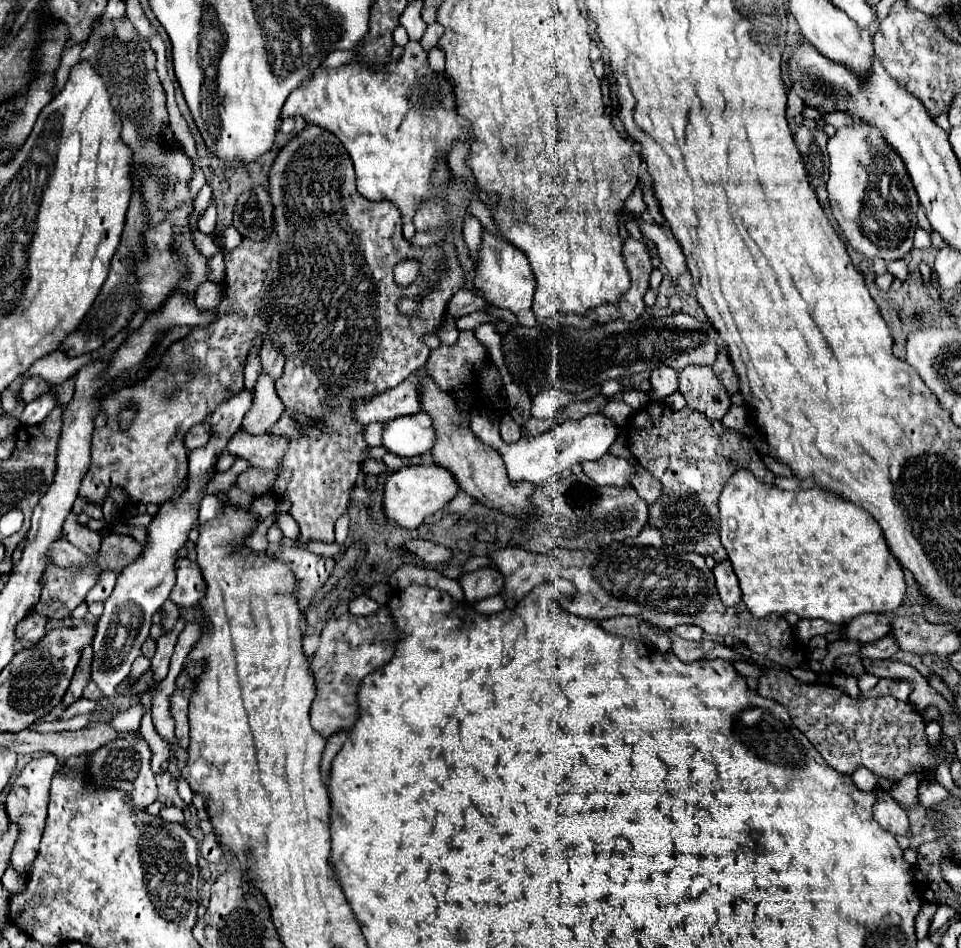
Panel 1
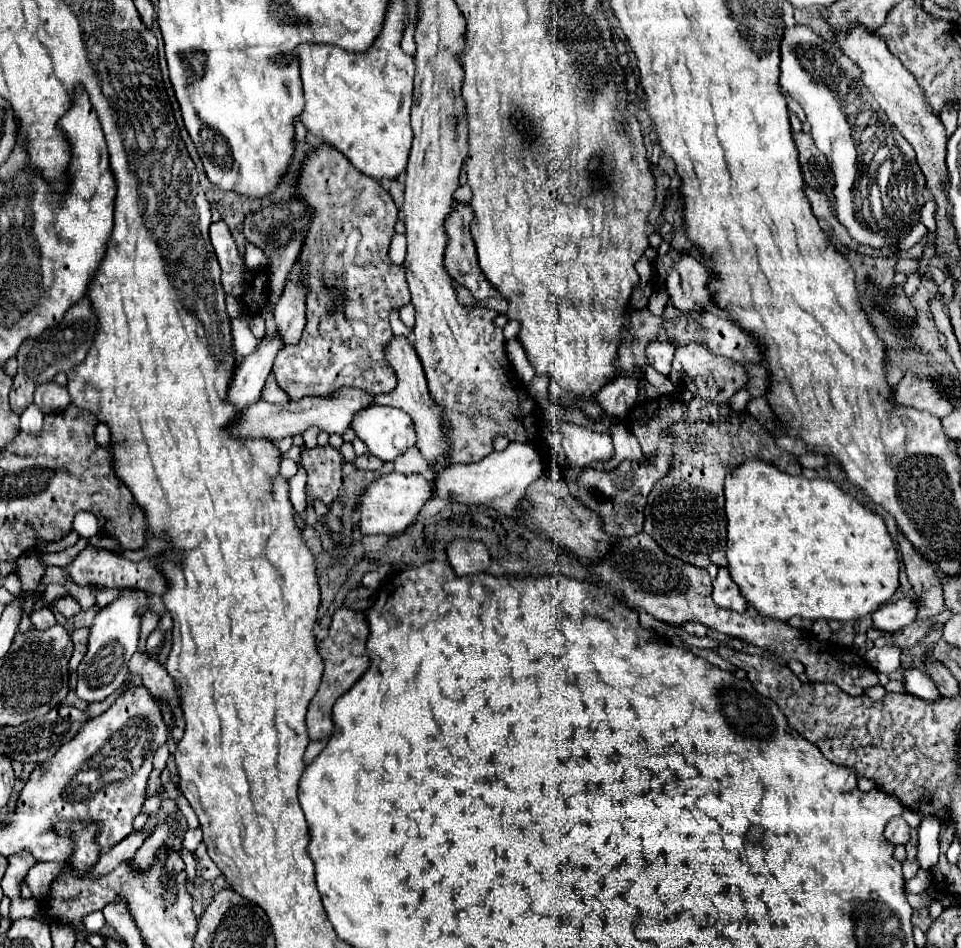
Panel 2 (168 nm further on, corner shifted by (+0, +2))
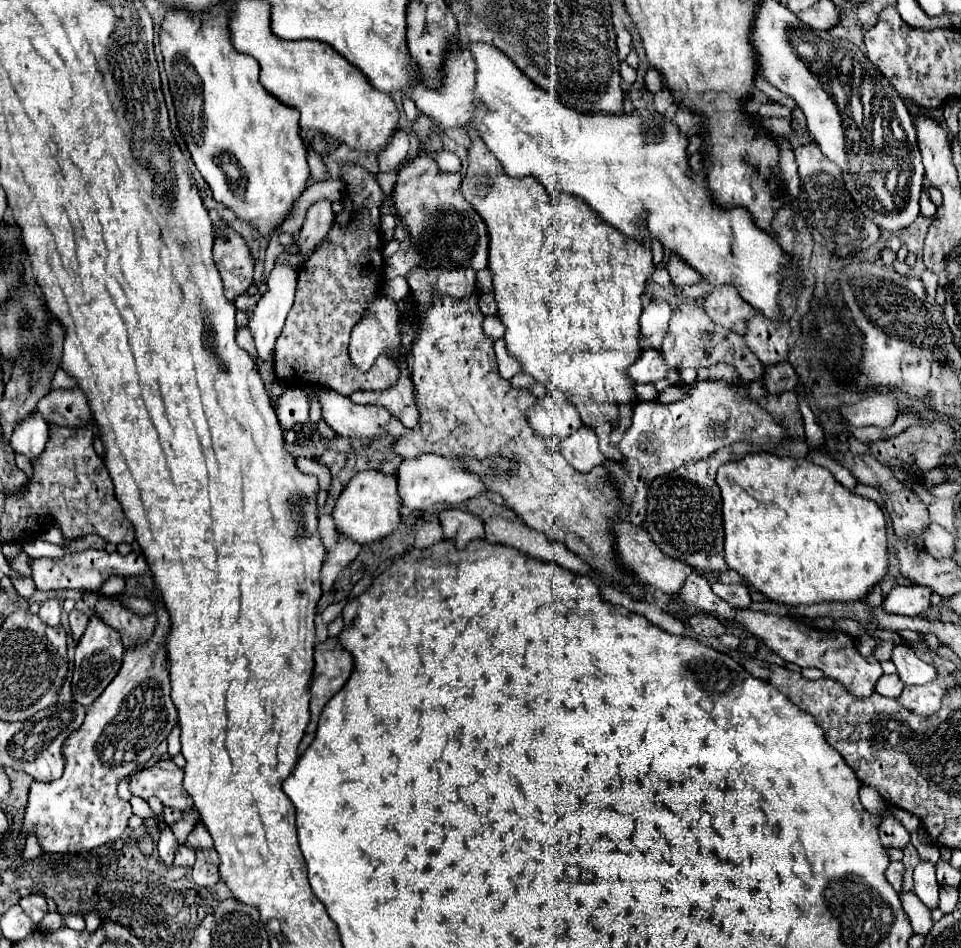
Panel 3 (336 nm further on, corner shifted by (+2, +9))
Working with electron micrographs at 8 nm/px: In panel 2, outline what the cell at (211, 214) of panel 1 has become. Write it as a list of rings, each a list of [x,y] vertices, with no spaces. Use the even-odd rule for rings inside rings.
[[[224,221],[212,223],[210,225],[210,239],[212,239],[212,247],[216,251],[216,259],[220,263],[222,269],[222,285],[226,295],[232,297],[240,297],[244,291],[244,257],[238,253],[236,243],[230,235],[230,229]]]

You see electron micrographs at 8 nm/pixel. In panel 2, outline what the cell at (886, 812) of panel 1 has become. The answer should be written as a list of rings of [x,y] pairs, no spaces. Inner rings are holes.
[[[894,817],[884,831],[884,837],[892,845],[906,845],[910,841],[910,827],[902,817]]]

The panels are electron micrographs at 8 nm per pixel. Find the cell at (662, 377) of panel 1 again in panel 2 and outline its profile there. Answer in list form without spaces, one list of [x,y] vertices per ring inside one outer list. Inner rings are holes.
[[[660,339],[650,341],[648,347],[646,347],[648,365],[652,365],[658,373],[668,375],[670,373],[670,361],[672,361],[674,349],[676,349],[676,345],[670,343],[670,341],[660,341]]]

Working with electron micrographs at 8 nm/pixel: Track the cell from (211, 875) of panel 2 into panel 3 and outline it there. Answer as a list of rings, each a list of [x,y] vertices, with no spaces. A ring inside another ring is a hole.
[[[214,848],[208,850],[198,850],[196,852],[196,864],[192,870],[194,882],[198,886],[214,886],[220,882],[220,874],[218,874],[218,854]]]

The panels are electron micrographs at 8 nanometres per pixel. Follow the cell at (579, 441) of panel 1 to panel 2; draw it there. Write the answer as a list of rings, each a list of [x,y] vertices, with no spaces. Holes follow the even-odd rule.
[[[510,443],[504,451],[494,451],[478,463],[456,463],[456,465],[450,465],[450,467],[436,471],[436,477],[432,481],[432,491],[434,491],[432,495],[438,499],[444,499],[444,501],[452,501],[452,503],[492,507],[506,517],[518,519],[522,515],[522,511],[518,513],[518,503],[524,499],[528,485],[532,481],[536,481],[540,475],[542,475],[542,457],[538,455],[538,451],[528,443]]]

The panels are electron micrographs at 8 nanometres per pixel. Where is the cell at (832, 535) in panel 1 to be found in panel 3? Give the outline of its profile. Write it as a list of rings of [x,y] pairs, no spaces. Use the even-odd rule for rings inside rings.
[[[746,454],[742,460],[724,464],[718,470],[716,482],[724,504],[726,564],[770,602],[784,606],[856,602],[888,574],[888,540],[882,508],[874,500],[852,494],[830,470],[802,458]]]

